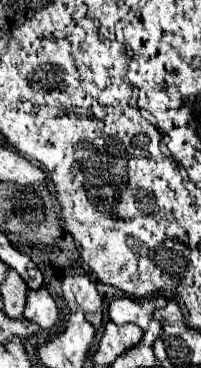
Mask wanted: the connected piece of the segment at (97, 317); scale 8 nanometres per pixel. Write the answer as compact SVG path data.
M86 275L64 277L62 293L64 293L64 299L66 299L70 311L82 311L96 329L102 329L104 301L102 301L96 285Z

